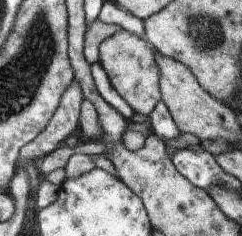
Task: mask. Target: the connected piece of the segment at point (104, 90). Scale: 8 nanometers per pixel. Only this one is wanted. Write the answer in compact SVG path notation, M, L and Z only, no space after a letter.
M95 61L90 66L90 69L99 94L105 99L105 102L107 102L109 106L112 106L127 122L142 123L142 121L150 119L149 115L145 116L145 114L136 113L131 106L119 96L119 93L113 88L105 69L99 61Z

